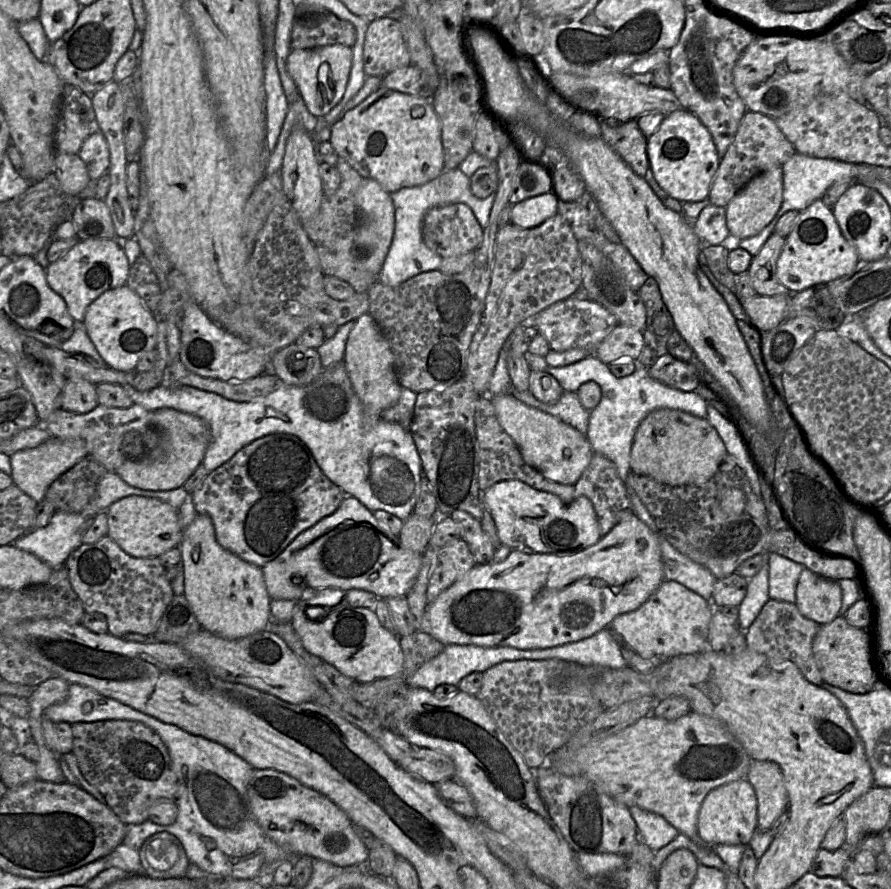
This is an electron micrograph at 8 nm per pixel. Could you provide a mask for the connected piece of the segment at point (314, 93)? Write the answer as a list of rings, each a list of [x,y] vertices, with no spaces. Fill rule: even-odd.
[[[342,44],[291,51],[287,58],[287,70],[311,114],[324,116],[342,99],[350,77],[352,60],[352,47]]]

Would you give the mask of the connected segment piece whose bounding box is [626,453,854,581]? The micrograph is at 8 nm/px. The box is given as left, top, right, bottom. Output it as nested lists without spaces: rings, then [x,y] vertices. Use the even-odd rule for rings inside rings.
[[[728,453],[715,475],[702,485],[670,486],[662,484],[650,477],[637,475],[632,471],[629,474],[626,484],[631,485],[649,514],[653,517],[659,534],[677,551],[707,568],[716,579],[724,578],[735,573],[742,562],[759,553],[777,553],[803,565],[806,569],[826,579],[837,581],[840,579],[852,579],[853,577],[854,567],[850,561],[820,557],[805,547],[790,529],[775,530],[771,528],[763,499],[754,492],[745,471]],[[730,487],[738,488],[746,495],[746,507],[740,516],[729,516],[721,507],[721,494],[724,489]]]

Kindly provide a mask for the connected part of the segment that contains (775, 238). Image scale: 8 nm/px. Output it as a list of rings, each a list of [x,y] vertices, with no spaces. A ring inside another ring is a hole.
[[[773,232],[758,254],[753,256],[748,273],[758,295],[790,294],[777,277],[777,260],[785,245],[785,238]]]

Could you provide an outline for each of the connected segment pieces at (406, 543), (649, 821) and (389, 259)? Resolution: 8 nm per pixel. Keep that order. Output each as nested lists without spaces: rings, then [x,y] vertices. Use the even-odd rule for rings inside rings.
[[[412,513],[399,534],[401,547],[418,554],[423,554],[430,545],[429,540],[436,525],[433,517]]]
[[[637,806],[628,807],[636,823],[640,840],[642,840],[654,853],[674,840],[677,831],[662,816],[644,810]]]
[[[472,150],[459,168],[442,172],[425,184],[401,188],[390,193],[395,208],[395,230],[379,275],[379,282],[388,286],[396,286],[420,273],[439,270],[443,258],[425,244],[422,236],[422,221],[429,209],[452,203],[463,203],[471,208],[483,228],[487,226],[496,192],[484,199],[476,197],[470,189],[470,176],[477,169],[493,164],[495,164],[494,161]]]

